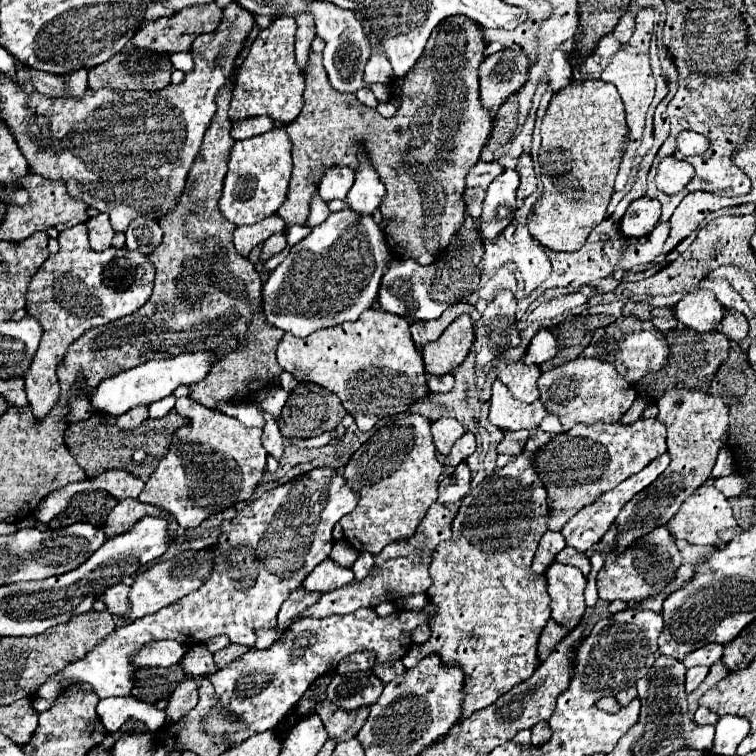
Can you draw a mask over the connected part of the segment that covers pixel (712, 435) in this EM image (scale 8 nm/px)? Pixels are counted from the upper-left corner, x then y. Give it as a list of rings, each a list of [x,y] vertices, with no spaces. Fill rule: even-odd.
[[[674,388],[670,392],[666,392],[660,400],[658,400],[658,420],[668,428],[668,452],[672,454],[672,462],[670,466],[652,482],[652,486],[644,488],[642,492],[638,492],[630,502],[626,502],[626,506],[620,510],[618,518],[616,518],[616,548],[614,554],[620,556],[634,540],[642,538],[644,534],[652,532],[658,526],[666,526],[666,522],[678,512],[678,508],[682,506],[682,502],[686,498],[690,498],[708,478],[710,472],[714,468],[716,456],[720,446],[726,444],[726,430],[728,430],[728,406],[722,402],[722,398],[718,396],[708,396],[700,390],[686,390],[686,388]]]

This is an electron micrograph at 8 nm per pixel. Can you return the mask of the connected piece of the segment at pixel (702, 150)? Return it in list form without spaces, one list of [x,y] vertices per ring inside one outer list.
[[[686,130],[686,132],[682,132],[678,136],[678,154],[684,156],[684,158],[696,156],[696,154],[702,156],[702,154],[706,154],[708,146],[710,146],[710,140],[706,136],[702,136],[702,134]]]

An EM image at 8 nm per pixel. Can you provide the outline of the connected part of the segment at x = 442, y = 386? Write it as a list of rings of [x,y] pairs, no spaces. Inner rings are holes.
[[[444,374],[444,376],[430,376],[428,378],[428,388],[430,392],[450,392],[454,384],[454,376],[452,374]]]

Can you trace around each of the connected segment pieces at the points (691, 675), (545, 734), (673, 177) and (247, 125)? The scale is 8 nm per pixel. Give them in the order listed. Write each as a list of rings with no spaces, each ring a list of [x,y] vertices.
[[[698,666],[698,668],[688,668],[686,670],[686,692],[690,694],[708,674],[708,668],[706,666]]]
[[[540,722],[538,726],[532,728],[532,744],[534,744],[534,746],[546,744],[546,742],[550,740],[550,736],[552,736],[552,730],[550,730],[548,722]]]
[[[668,156],[660,162],[656,174],[658,190],[666,194],[680,192],[694,178],[694,166],[686,160],[678,160],[676,156]]]
[[[254,116],[254,118],[248,118],[248,120],[236,122],[236,124],[232,126],[230,134],[232,134],[234,140],[246,140],[246,138],[264,134],[264,132],[268,132],[268,130],[272,130],[272,128],[274,128],[274,120],[272,120],[272,118]]]

